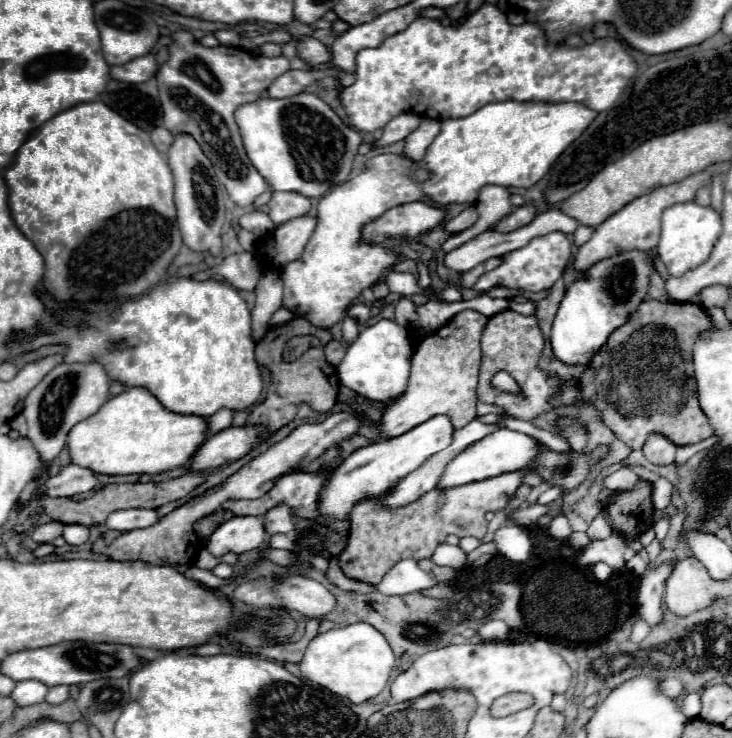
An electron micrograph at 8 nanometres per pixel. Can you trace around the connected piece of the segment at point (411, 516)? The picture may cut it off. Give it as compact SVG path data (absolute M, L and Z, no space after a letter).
M507 472L497 478L471 482L455 488L433 488L419 500L401 508L379 506L373 504L373 500L359 504L351 516L347 548L339 556L343 574L351 580L379 584L381 578L399 560L431 558L431 552L437 548L437 544L445 542L445 536L449 534L457 534L459 538L475 536L481 540L487 530L485 514L503 510L525 474L527 472Z

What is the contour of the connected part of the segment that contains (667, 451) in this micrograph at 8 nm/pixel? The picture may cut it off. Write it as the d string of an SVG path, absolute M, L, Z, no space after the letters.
M649 434L645 446L643 446L643 454L647 460L655 460L655 464L671 464L675 462L675 444L671 444L671 440L667 440L661 434Z

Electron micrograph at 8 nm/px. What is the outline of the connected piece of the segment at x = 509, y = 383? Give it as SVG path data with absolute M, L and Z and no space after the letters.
M501 370L501 372L497 372L497 374L493 376L493 384L495 384L497 388L507 388L507 392L517 390L517 388L515 388L515 380L511 380L511 376L509 376L505 370Z

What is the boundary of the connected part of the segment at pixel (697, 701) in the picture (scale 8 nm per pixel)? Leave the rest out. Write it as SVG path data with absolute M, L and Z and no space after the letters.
M693 692L693 694L687 694L681 702L681 708L683 708L683 714L687 718L697 718L699 716L699 710L701 710L701 694L699 692Z

